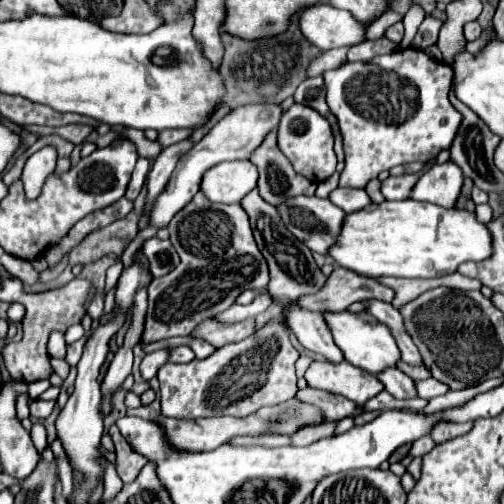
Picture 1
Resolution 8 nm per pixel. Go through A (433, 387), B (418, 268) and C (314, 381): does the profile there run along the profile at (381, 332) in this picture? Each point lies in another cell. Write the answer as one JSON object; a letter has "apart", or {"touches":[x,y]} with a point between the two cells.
{"A":"apart","B":"apart","C":{"touches":[360,367]}}

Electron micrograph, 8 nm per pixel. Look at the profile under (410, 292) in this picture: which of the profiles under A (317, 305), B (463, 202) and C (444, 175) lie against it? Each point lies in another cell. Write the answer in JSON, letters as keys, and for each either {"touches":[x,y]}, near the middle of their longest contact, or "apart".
{"A":{"touches":[389,287]},"B":"apart","C":"apart"}

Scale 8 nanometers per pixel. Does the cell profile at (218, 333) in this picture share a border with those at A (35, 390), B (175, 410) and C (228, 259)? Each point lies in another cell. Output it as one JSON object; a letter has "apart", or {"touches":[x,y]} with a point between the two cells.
{"A":"apart","B":{"touches":[237,341]},"C":{"touches":[201,322]}}

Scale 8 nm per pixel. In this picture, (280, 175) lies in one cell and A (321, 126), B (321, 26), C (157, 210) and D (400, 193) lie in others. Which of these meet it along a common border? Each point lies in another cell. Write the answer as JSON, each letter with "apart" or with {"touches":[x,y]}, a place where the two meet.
{"A":{"touches":[290,161]},"B":"apart","C":{"touches":[262,141]},"D":"apart"}

